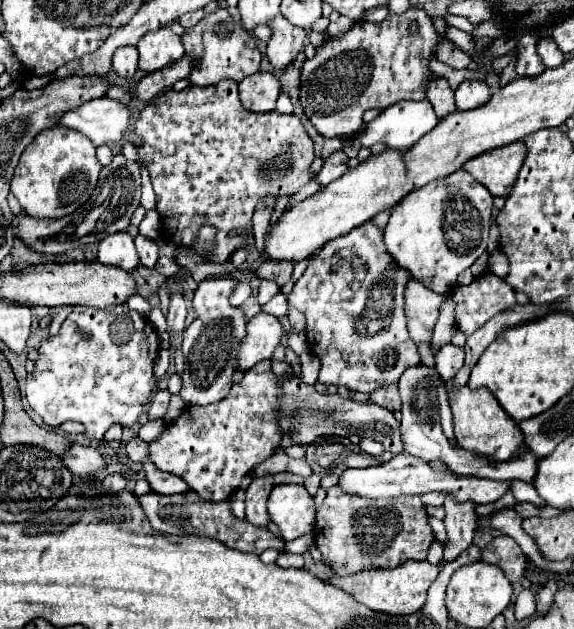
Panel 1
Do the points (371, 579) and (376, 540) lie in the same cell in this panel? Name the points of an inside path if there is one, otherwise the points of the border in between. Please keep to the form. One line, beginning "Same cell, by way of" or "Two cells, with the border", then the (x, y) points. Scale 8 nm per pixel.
Two cells, with the border (336, 574), (349, 576), (365, 572), (366, 570), (397, 568), (408, 560), (427, 560)

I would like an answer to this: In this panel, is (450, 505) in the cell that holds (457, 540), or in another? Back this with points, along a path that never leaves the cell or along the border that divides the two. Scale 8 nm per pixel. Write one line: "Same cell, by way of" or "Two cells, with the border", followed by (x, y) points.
Same cell, by way of (452, 526)

